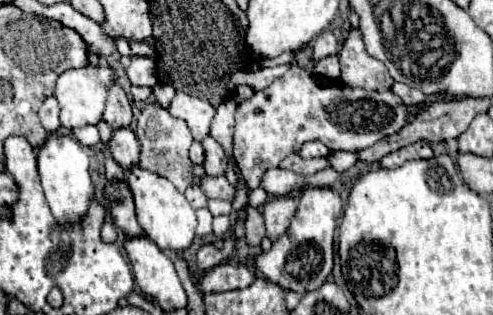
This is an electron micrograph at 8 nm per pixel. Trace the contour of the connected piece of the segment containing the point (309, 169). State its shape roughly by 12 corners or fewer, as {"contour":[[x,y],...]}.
{"contour":[[288,155],[280,163],[304,177],[326,169],[328,157],[302,159]]}

